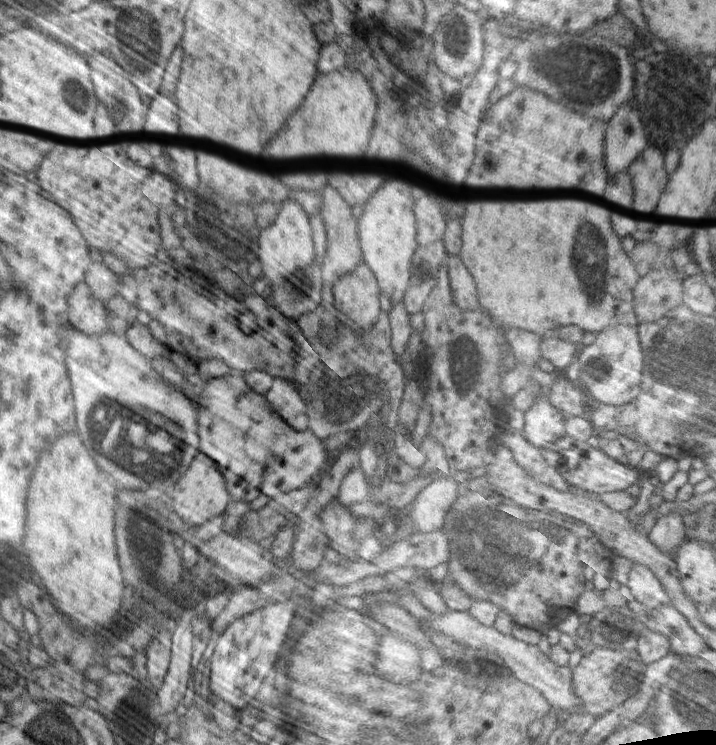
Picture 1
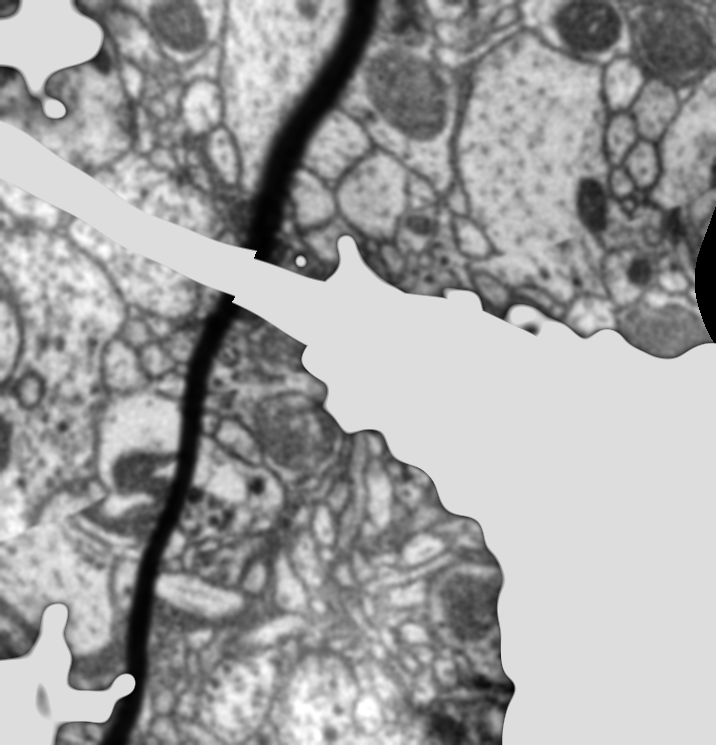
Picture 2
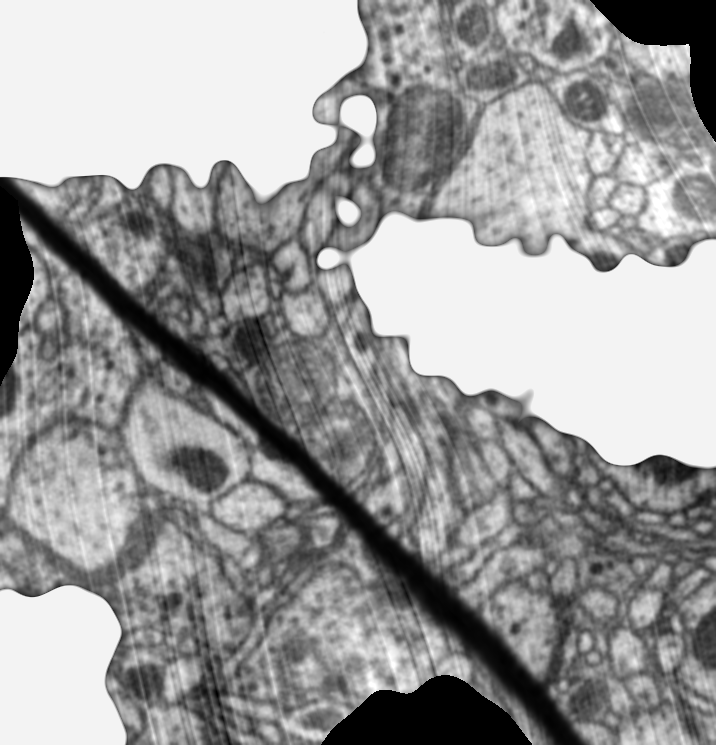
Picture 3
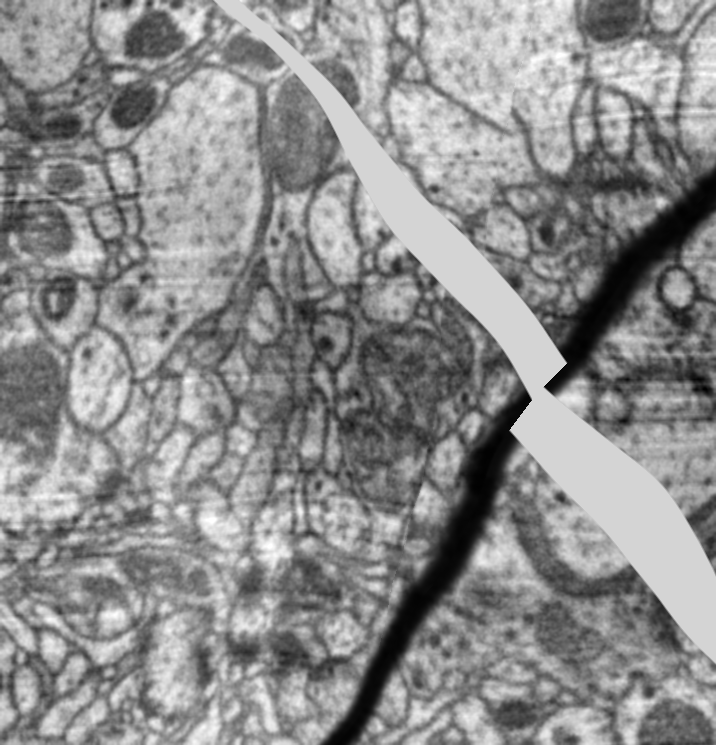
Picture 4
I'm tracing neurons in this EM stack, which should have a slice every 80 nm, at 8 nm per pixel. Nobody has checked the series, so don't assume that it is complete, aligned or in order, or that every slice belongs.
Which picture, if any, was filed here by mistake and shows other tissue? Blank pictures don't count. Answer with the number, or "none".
none

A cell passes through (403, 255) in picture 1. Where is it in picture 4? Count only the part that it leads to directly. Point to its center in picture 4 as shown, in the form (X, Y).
(331, 229)

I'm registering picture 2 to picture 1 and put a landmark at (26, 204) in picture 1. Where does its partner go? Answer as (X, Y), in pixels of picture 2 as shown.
(52, 257)

